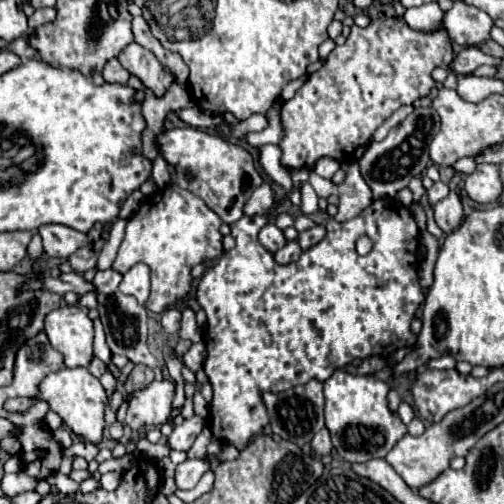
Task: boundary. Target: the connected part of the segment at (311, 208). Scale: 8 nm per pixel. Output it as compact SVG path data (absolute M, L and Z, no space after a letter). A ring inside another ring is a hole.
M308 182L302 186L302 212L304 214L318 212L318 194L314 192L314 188Z

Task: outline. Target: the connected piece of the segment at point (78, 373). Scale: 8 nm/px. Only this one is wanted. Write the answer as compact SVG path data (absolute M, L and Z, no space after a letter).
M62 368L58 372L48 374L38 386L38 398L48 402L50 410L54 410L64 424L84 440L98 444L102 440L104 430L104 408L106 408L106 392L98 378L94 378L86 368Z

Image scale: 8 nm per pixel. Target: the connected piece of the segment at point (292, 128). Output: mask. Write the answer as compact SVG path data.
M376 18L366 28L352 26L350 36L342 46L336 46L330 56L324 60L322 68L314 72L304 86L296 92L296 96L282 104L282 128L284 138L280 140L282 148L282 166L290 172L294 170L312 170L320 158L332 158L340 164L358 162L366 148L372 142L374 132L404 104L412 104L414 100L426 96L434 88L432 70L436 66L450 68L452 64L452 44L444 30L438 32L416 32L412 30L404 18Z

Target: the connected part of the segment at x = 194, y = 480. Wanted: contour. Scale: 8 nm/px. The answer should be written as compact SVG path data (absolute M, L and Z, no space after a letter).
M188 458L176 466L176 486L180 490L190 490L198 484L202 474L208 470L210 470L208 458L194 458L194 460Z

